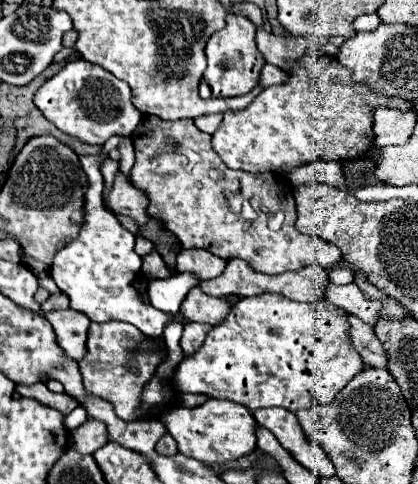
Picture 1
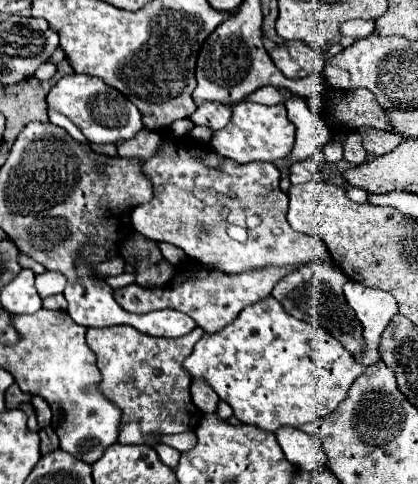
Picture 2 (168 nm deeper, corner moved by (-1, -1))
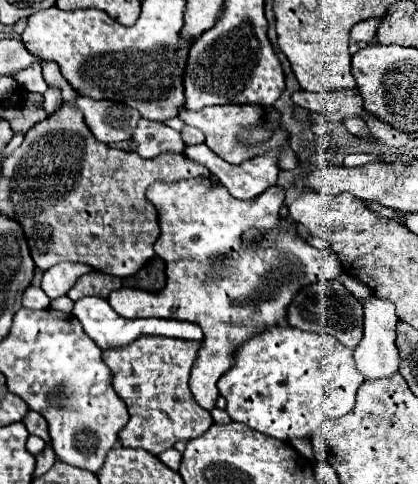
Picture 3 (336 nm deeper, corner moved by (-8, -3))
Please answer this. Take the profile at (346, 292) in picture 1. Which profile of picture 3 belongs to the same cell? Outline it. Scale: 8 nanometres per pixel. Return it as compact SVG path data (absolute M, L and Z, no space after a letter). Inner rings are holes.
M380 297L364 299L362 307L364 307L364 337L358 343L358 347L354 349L356 367L366 379L390 377L392 373L398 371L398 365L400 365L398 349L394 343L396 341L396 323L398 323L396 307L390 301L384 301Z

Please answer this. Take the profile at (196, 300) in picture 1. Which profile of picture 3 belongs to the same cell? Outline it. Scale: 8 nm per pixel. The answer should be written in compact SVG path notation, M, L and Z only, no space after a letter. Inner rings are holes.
M182 179L176 183L154 183L148 189L148 199L154 203L158 211L158 223L160 223L160 237L154 243L154 251L158 257L162 257L168 265L168 281L162 291L138 291L130 287L116 289L108 303L128 319L136 317L162 317L162 319L180 319L180 321L192 321L198 323L204 331L204 347L200 349L200 355L192 367L190 375L190 391L206 411L214 409L214 403L218 399L218 379L220 375L232 365L232 351L244 343L252 333L276 325L286 317L286 307L290 305L290 299L296 295L298 289L304 285L326 281L326 279L338 279L342 273L342 265L338 257L330 251L320 251L314 245L302 243L292 239L290 235L282 235L272 243L258 241L258 245L248 245L244 241L242 233L250 227L256 227L260 231L272 229L278 225L280 205L284 203L286 191L278 185L272 185L264 191L264 195L238 201L234 199L226 187L216 183L214 179Z

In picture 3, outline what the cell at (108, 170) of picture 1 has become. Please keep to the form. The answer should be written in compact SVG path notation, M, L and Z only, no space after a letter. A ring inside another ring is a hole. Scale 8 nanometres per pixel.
M48 87L48 91L44 93L44 109L48 115L54 115L62 109L62 95L58 87Z

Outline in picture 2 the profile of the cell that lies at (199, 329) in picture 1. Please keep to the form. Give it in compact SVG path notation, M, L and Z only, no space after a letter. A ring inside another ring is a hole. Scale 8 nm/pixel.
M105 327L101 331L87 331L87 345L95 351L97 367L103 375L99 389L123 411L119 443L155 447L163 435L197 429L203 415L191 403L191 377L183 369L183 361L203 333L205 331L195 327L185 337L163 339L139 333L135 327Z

